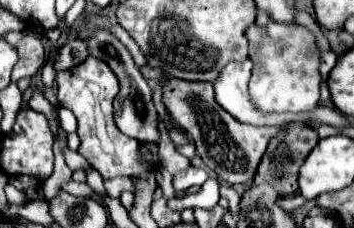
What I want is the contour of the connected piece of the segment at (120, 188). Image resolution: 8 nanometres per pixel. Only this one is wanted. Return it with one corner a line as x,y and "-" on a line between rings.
114,177
114,179
104,181
104,191
106,191
106,195
110,195
110,197
120,197
124,191
134,193
136,187
134,187
134,181
128,179
128,177

